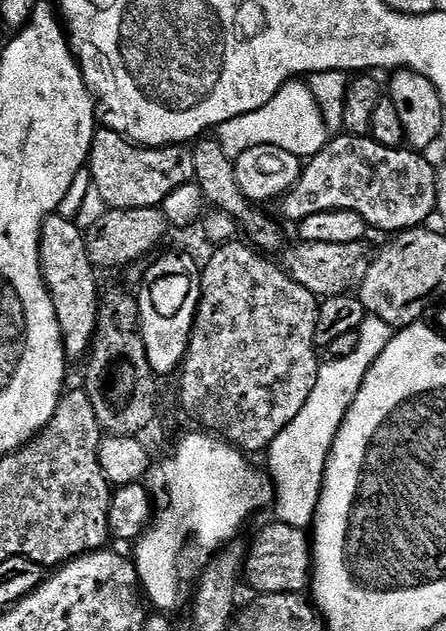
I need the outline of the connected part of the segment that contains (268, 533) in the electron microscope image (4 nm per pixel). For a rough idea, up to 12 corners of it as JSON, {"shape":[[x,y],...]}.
{"shape":[[275,519],[252,541],[243,576],[262,593],[304,593],[307,532]]}

